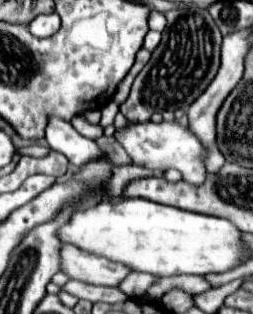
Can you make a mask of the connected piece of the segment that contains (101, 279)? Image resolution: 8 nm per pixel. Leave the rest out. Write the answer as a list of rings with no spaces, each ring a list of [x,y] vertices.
[[[62,245],[60,261],[62,261],[62,273],[68,275],[68,279],[76,279],[90,285],[116,287],[130,273],[128,267],[112,263],[106,257],[94,253],[86,253],[74,245]]]

